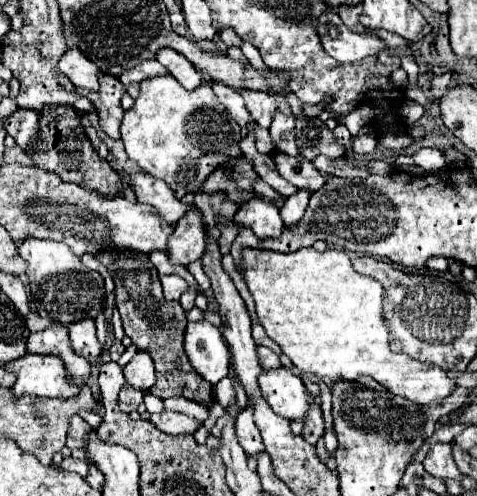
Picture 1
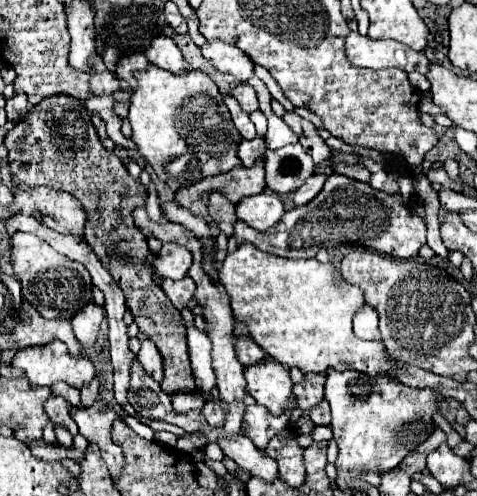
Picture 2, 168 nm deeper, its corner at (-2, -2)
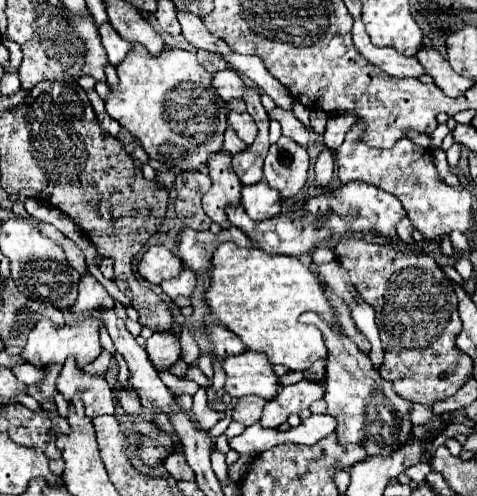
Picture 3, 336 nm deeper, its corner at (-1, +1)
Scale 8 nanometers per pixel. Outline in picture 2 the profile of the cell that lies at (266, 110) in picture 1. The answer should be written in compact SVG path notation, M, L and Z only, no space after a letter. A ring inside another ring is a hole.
M239 84L239 86L235 86L235 88L229 92L229 96L233 96L247 114L259 108L259 104L257 104L257 94L255 94L255 90L253 90L249 84Z

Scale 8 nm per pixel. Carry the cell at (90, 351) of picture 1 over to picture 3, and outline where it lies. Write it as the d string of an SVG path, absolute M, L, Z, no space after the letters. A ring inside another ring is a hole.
M86 275L80 279L78 283L78 299L76 303L70 307L70 311L78 317L78 319L84 319L88 317L94 309L112 309L114 307L114 301L112 297L106 293L106 289L92 277L92 275Z

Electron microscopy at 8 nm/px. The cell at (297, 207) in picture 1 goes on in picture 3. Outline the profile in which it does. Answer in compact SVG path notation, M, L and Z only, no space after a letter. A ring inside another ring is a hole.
M326 147L314 163L314 185L318 189L324 189L332 179L332 173L334 173L334 157L332 151Z

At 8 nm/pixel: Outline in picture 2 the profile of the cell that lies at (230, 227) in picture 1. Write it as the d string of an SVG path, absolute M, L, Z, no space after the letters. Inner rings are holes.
M213 190L213 192L209 194L209 214L211 214L211 218L217 222L217 226L219 226L227 236L233 234L233 224L237 222L235 204L233 204L231 200L227 200L223 192Z

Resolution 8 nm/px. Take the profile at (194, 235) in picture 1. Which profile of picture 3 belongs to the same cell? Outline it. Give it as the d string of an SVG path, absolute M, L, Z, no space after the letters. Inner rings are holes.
M162 245L160 247L150 247L144 253L144 257L142 257L140 265L138 265L140 275L146 281L154 283L154 285L162 283L164 279L176 277L178 273L182 273L182 269L184 269L182 267L182 259L176 257L172 251L168 251Z

